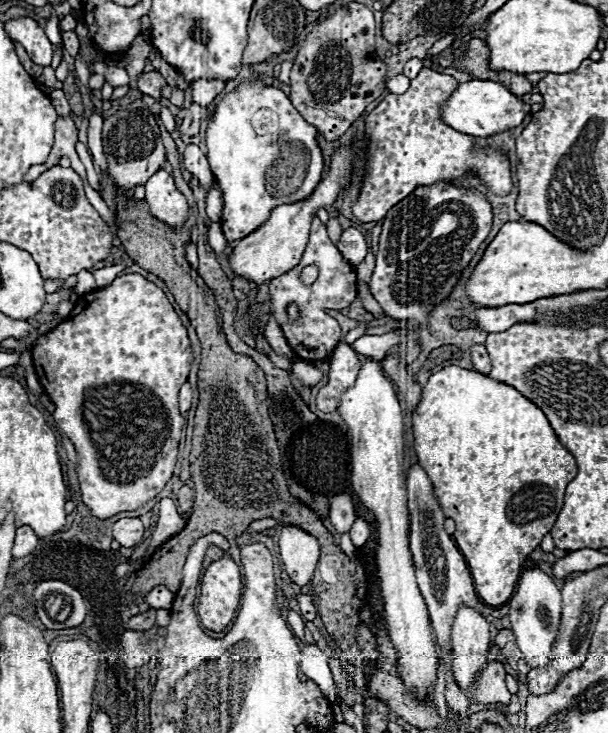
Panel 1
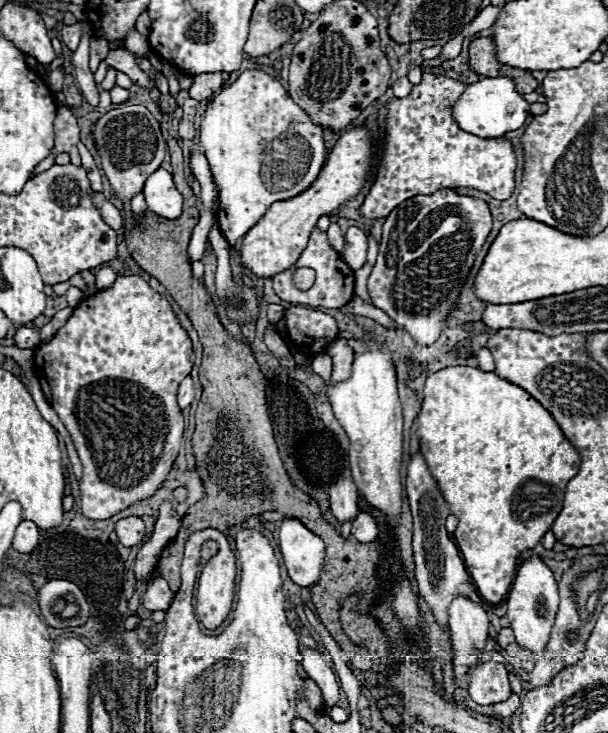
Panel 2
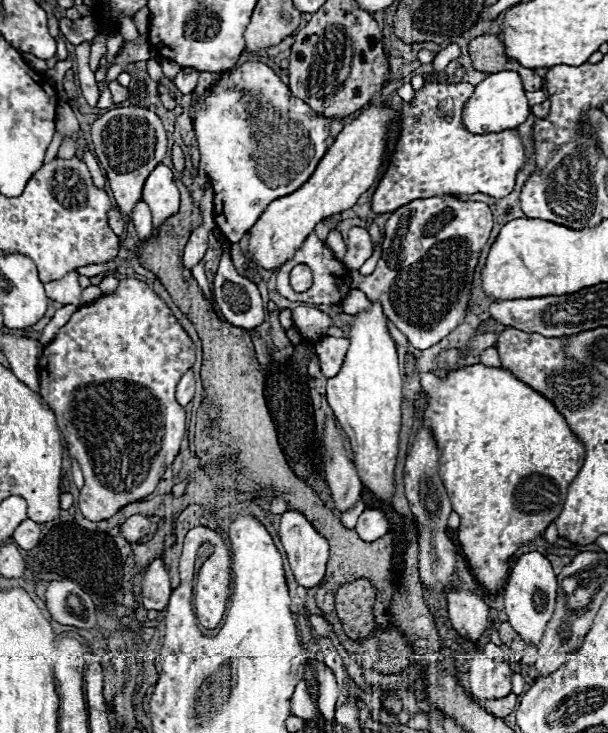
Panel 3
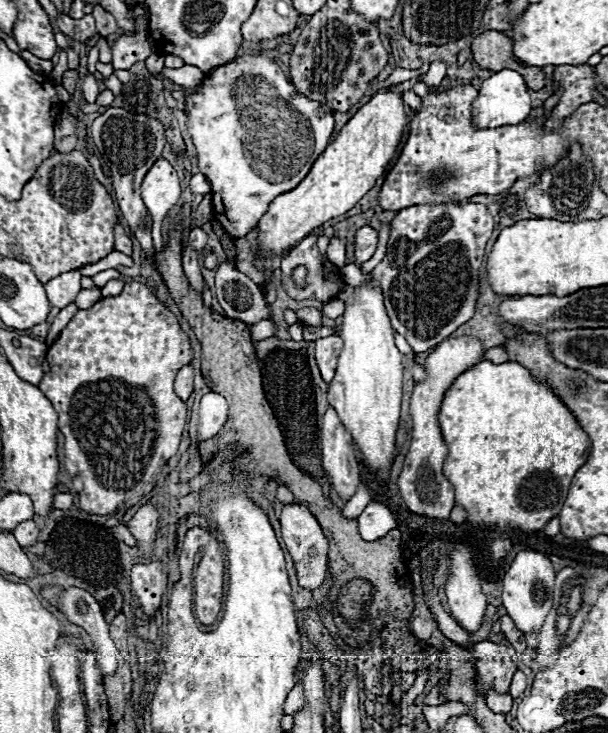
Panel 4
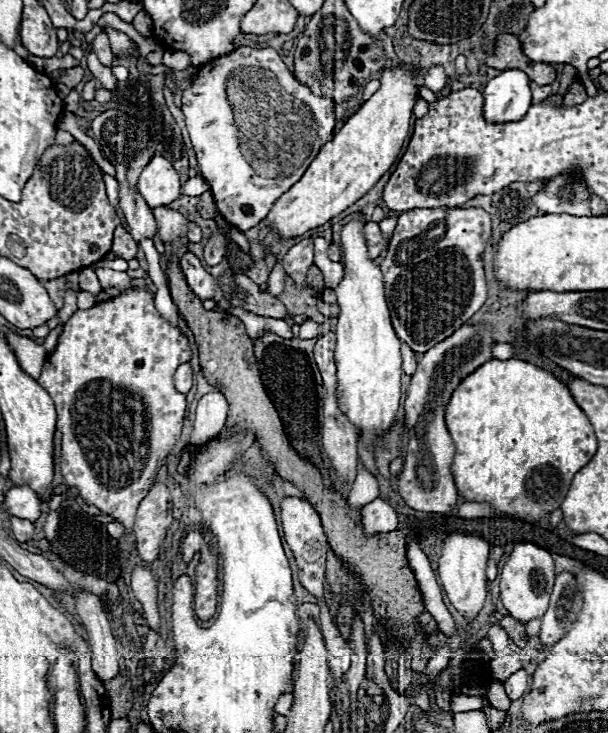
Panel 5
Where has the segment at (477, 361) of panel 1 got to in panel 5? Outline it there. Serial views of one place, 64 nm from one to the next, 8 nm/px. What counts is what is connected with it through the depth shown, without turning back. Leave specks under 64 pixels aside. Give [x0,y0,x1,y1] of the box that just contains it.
[492,342,516,360]

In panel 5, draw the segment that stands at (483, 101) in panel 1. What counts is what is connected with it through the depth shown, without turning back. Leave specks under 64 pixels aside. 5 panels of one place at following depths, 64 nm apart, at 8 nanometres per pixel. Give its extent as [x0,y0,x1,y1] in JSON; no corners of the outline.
[482,70,530,124]

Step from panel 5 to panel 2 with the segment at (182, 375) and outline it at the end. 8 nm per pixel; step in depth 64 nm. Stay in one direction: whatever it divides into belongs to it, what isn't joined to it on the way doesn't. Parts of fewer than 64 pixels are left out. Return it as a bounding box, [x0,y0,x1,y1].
[178,376,194,408]

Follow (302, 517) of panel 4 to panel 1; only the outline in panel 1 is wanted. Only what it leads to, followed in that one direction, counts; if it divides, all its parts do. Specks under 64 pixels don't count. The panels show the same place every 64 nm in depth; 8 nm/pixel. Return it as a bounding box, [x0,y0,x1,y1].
[280,526,320,584]

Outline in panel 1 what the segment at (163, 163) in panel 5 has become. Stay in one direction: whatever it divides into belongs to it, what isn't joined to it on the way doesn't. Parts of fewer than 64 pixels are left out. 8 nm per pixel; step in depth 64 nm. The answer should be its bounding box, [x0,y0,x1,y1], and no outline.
[144,170,188,230]

